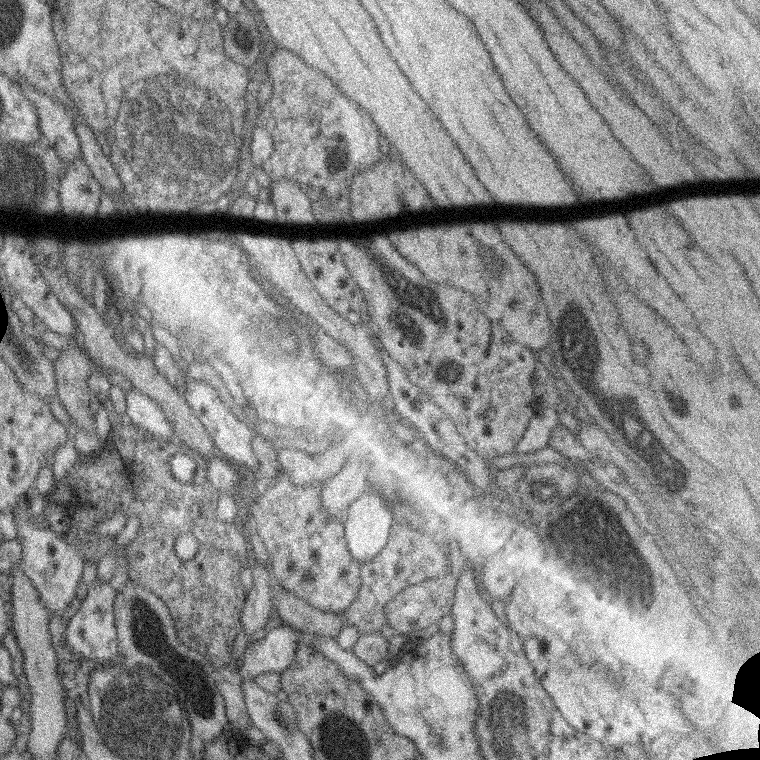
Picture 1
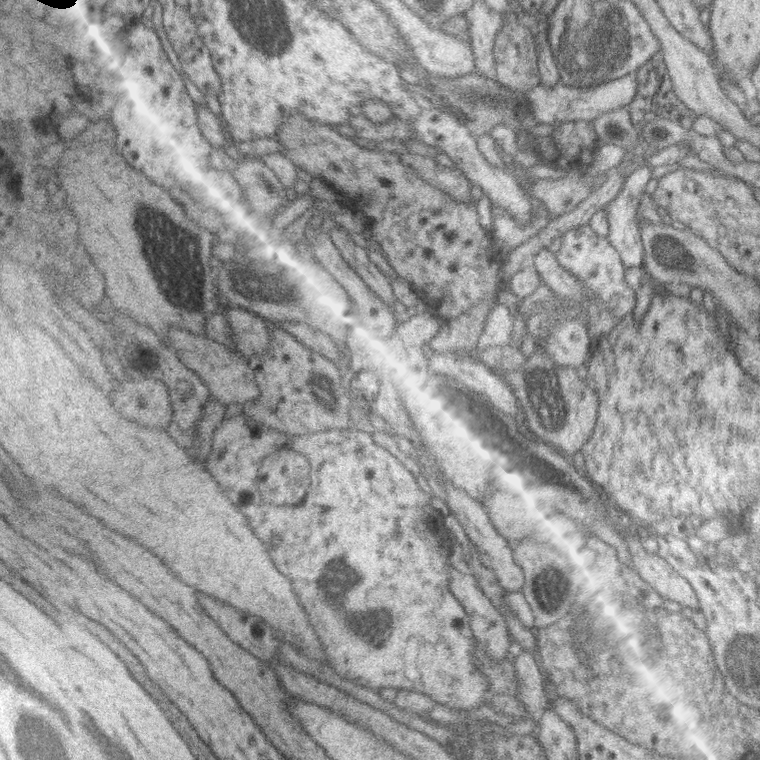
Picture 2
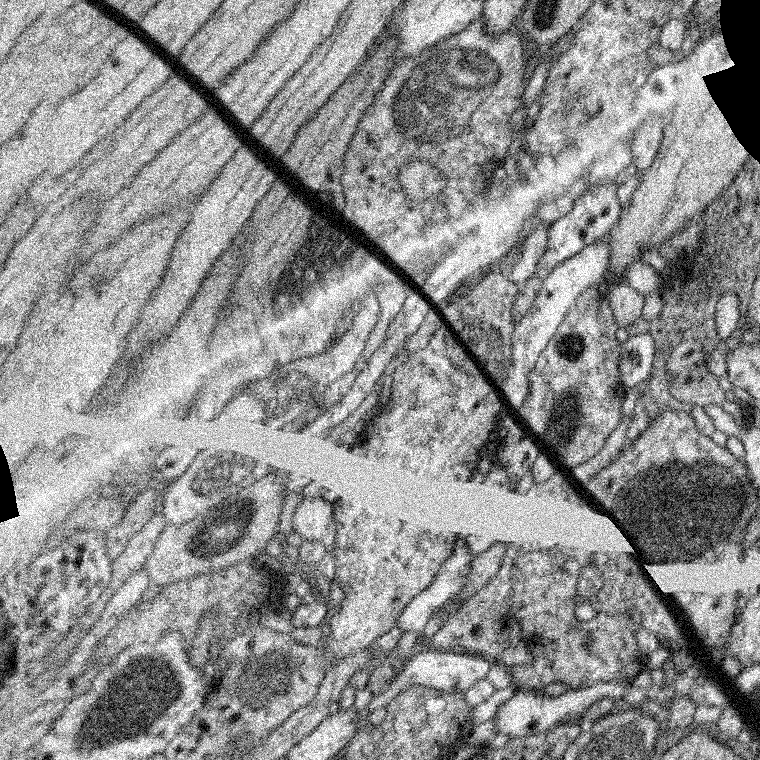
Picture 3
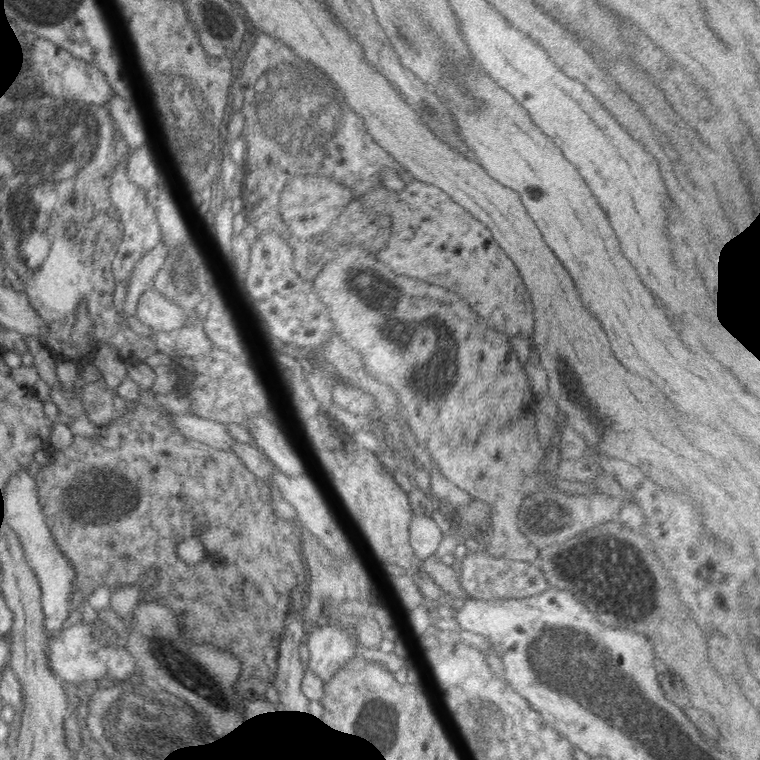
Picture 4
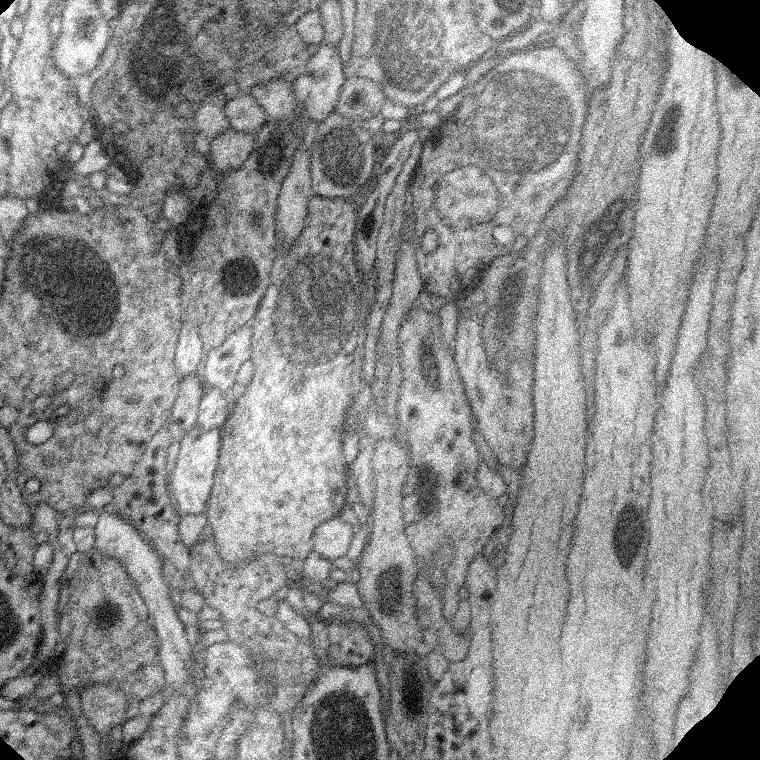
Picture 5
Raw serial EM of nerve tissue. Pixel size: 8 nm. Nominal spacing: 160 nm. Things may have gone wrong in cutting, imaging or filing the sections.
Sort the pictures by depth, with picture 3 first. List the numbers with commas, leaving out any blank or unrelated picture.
3, 5, 4, 1, 2

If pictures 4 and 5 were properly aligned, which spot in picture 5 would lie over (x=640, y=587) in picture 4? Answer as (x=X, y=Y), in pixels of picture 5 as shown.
(x=418, y=713)

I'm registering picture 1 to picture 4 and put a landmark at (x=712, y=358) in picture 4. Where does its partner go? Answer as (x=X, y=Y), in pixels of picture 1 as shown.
(x=737, y=351)

